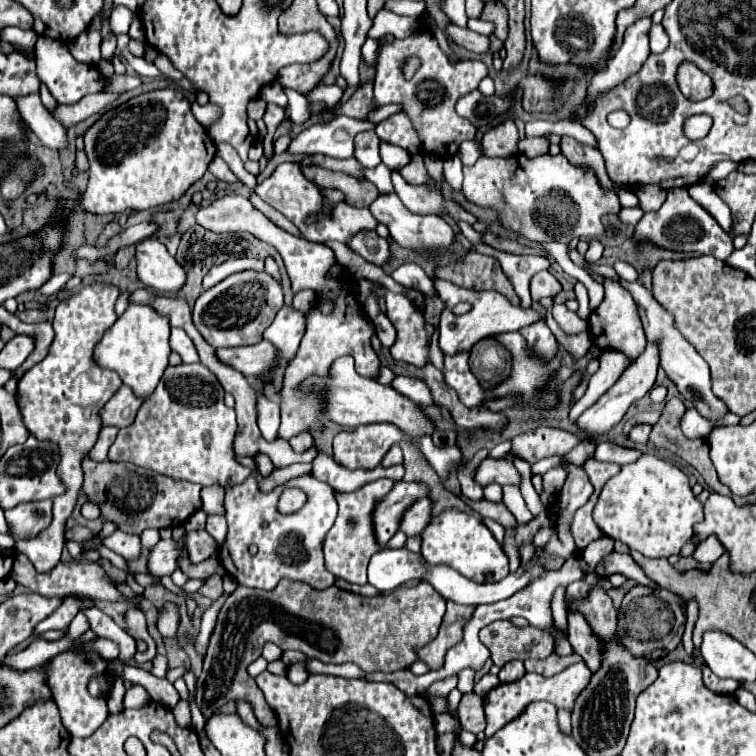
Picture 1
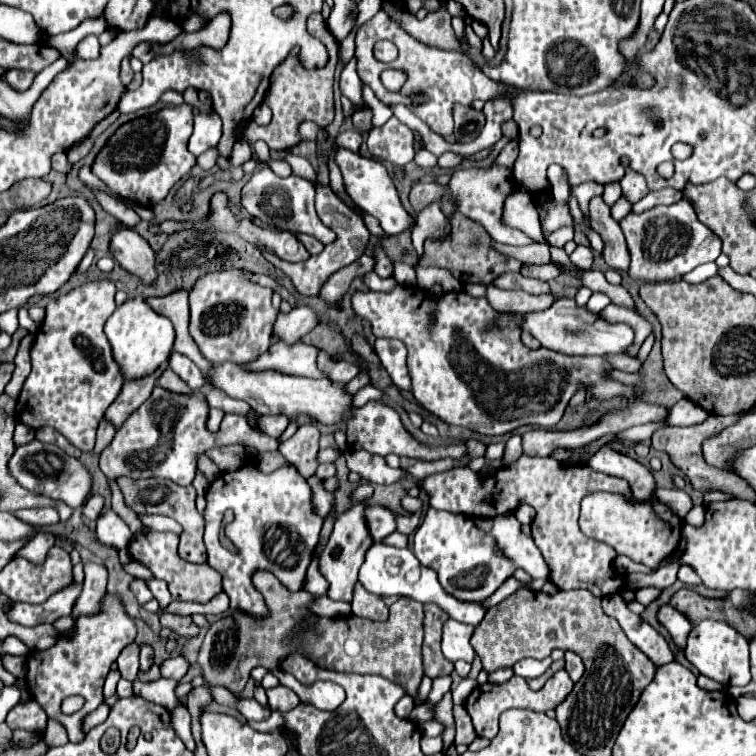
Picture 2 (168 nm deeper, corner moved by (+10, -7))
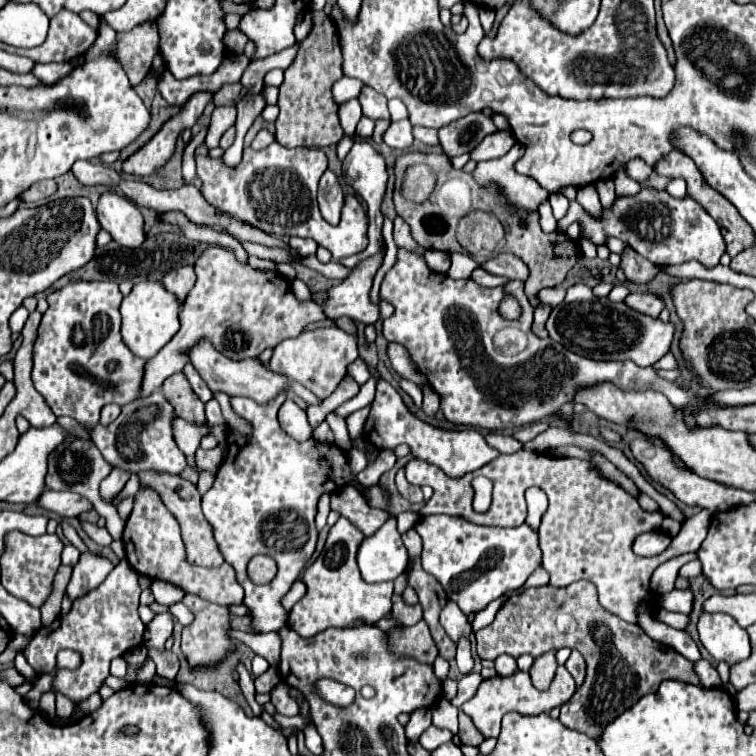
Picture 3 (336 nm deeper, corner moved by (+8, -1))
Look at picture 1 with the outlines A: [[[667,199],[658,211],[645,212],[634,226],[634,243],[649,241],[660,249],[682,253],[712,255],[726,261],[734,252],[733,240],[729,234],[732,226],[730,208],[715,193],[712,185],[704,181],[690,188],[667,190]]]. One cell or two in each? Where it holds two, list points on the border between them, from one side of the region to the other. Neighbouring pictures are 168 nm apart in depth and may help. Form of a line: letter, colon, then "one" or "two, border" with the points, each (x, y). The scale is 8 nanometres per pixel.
A: two, border (687, 188), (687, 192), (729, 232)

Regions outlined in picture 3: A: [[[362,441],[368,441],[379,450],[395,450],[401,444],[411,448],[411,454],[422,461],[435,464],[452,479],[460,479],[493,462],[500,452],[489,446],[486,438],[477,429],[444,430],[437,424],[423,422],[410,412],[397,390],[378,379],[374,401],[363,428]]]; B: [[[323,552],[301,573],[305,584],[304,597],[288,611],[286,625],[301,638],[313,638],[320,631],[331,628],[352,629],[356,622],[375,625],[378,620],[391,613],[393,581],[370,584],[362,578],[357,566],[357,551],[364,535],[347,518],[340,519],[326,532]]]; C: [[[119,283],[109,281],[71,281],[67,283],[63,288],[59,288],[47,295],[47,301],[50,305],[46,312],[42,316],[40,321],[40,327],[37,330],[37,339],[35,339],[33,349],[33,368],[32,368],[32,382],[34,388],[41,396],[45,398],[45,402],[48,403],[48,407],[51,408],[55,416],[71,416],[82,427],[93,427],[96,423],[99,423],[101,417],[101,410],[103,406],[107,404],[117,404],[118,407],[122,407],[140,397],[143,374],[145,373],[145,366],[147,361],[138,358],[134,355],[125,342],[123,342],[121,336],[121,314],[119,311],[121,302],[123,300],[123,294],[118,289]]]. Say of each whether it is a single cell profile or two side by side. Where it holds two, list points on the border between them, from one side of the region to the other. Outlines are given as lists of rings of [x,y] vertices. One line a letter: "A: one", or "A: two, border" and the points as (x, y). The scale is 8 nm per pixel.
A: one
B: one
C: one

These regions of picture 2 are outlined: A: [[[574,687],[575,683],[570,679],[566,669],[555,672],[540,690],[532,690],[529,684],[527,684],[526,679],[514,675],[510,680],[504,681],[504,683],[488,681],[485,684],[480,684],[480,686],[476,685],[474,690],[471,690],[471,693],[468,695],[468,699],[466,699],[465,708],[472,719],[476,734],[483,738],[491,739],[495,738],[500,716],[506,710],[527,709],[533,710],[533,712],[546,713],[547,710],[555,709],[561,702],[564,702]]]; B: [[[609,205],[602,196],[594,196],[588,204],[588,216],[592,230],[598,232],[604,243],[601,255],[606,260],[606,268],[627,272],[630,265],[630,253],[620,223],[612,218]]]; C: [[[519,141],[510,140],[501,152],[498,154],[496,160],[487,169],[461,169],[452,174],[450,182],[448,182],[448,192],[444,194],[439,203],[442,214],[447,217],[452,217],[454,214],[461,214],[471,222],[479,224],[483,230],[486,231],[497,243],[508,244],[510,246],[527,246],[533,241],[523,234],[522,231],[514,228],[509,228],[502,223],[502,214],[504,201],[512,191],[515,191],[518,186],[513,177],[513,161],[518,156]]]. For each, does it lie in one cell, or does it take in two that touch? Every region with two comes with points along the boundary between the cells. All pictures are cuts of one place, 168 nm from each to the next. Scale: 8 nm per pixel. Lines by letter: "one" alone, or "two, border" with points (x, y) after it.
A: one
B: one
C: one

